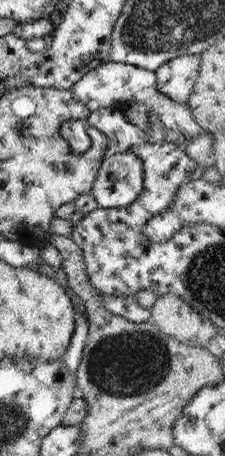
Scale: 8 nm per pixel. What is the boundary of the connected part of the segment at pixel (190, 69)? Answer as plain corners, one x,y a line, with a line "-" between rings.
182,54
160,64
155,71
156,90
166,98
186,103
198,74
198,54

